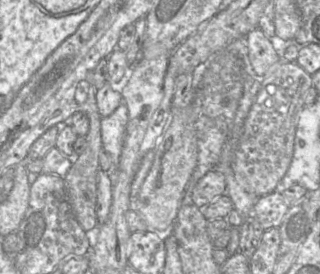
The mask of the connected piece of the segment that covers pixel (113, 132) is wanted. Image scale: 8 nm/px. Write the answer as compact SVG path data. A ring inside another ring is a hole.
M121 103L110 116L101 119L102 146L111 157L113 169L119 163L128 119L129 111L125 103Z

